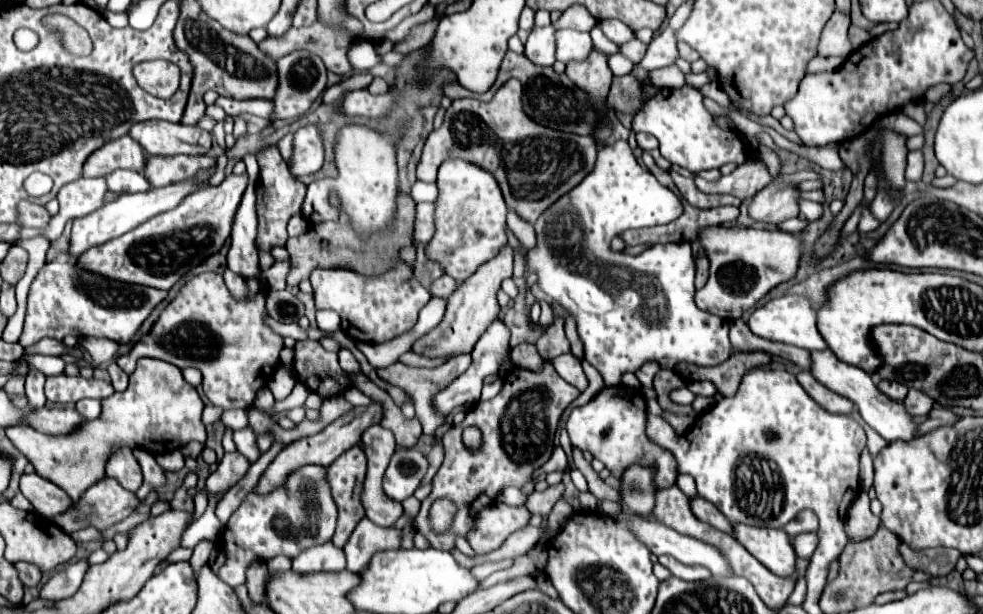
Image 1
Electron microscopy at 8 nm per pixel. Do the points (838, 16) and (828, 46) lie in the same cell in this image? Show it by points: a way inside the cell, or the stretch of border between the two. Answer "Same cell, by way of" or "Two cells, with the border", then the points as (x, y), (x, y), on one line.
Same cell, by way of (833, 31)

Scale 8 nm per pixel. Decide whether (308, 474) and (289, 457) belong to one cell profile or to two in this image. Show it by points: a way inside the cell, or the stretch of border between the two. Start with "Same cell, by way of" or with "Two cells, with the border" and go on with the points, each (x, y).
Two cells, with the border (254, 490), (254, 492), (260, 494), (268, 493), (270, 490), (284, 485), (288, 474), (306, 464), (317, 464), (327, 467)

